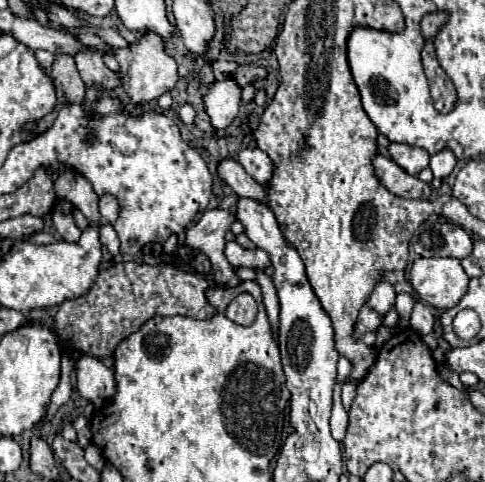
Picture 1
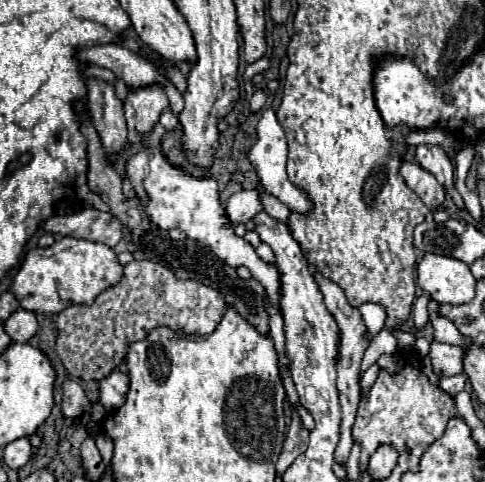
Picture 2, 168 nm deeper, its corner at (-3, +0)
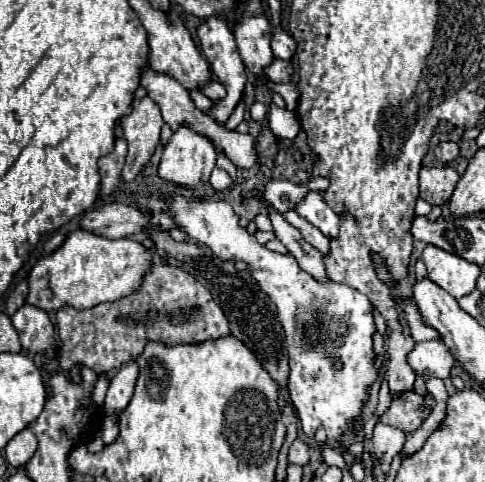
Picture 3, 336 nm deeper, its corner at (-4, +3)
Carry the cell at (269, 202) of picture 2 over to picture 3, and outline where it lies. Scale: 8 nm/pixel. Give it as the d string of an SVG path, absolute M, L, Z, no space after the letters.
M286 211L286 213L282 213L282 217L286 217L286 221L290 221L290 225L294 225L302 233L302 237L310 245L314 245L322 255L328 253L328 239L314 225L310 225L306 219L302 219L296 211Z

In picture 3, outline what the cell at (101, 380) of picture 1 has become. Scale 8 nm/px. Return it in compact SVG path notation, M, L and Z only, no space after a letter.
M128 363L128 365L120 367L120 371L110 379L106 401L102 407L106 415L118 415L122 409L126 409L126 405L130 403L130 397L134 393L136 377L138 377L138 365Z

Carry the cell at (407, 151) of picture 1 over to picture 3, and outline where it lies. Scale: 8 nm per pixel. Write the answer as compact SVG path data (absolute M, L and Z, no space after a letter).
M444 141L444 145L438 145L438 147L434 149L436 161L438 161L438 163L444 163L444 165L450 163L450 161L454 161L456 155L458 155L458 145L456 145L454 141Z

